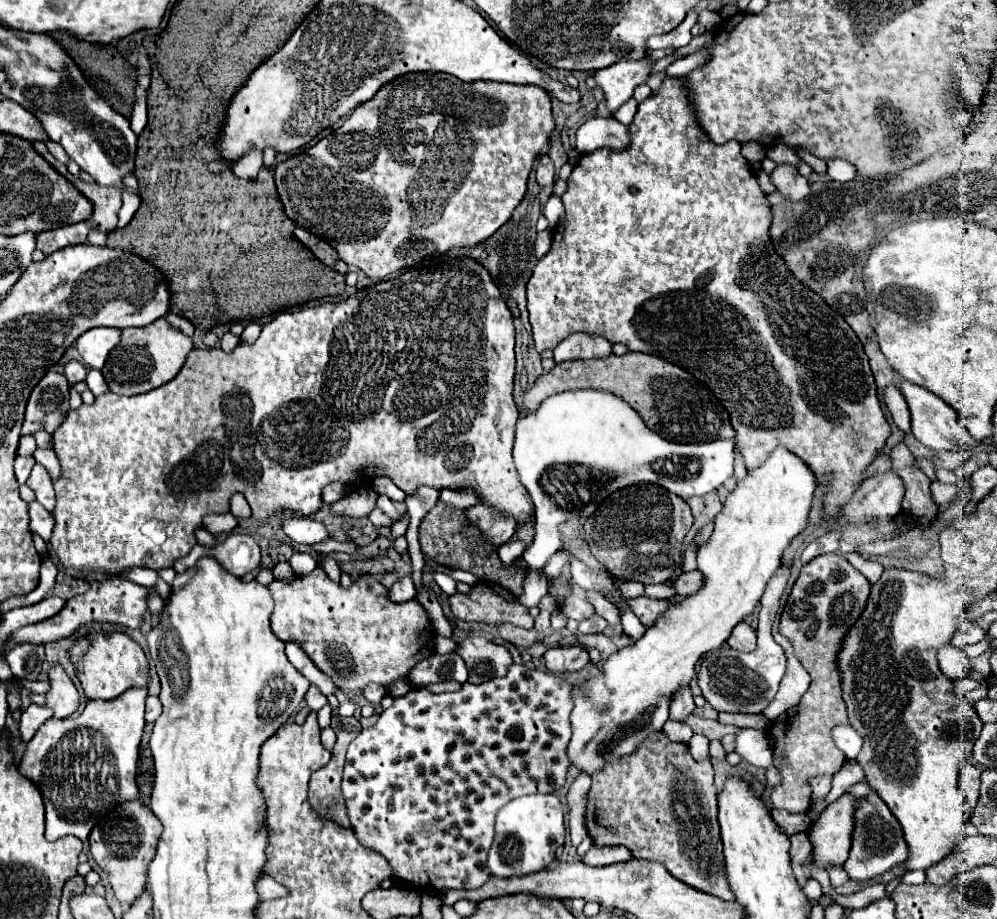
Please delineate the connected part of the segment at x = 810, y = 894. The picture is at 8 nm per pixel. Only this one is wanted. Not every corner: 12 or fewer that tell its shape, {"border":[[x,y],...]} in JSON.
{"border":[[809,878],[803,892],[809,900],[819,900],[823,888],[815,878]]}

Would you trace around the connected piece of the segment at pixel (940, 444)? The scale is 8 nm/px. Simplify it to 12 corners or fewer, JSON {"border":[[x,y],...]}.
{"border":[[899,382],[911,432],[927,448],[973,450],[957,412],[933,392]]}

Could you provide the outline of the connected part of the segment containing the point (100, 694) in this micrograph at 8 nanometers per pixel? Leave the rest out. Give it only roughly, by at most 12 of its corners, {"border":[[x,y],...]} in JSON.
{"border":[[93,634],[71,650],[89,700],[149,686],[127,634]]}

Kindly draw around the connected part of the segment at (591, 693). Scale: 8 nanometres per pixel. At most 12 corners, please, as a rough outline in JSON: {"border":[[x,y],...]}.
{"border":[[777,448],[697,552],[703,586],[573,686],[571,766],[663,728],[809,524],[815,476]]}

